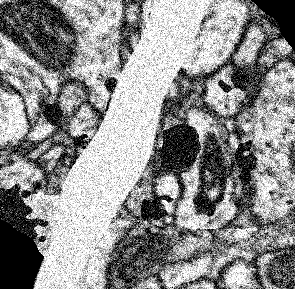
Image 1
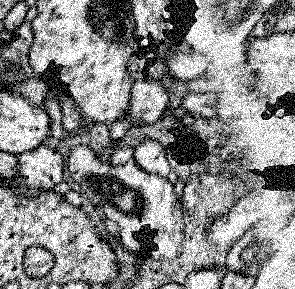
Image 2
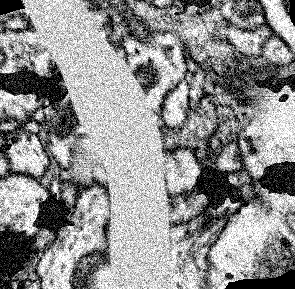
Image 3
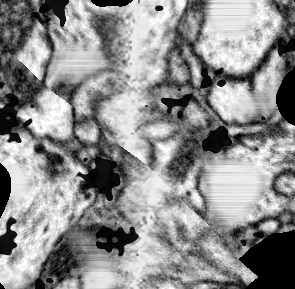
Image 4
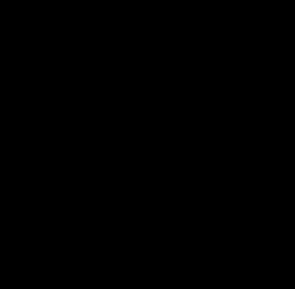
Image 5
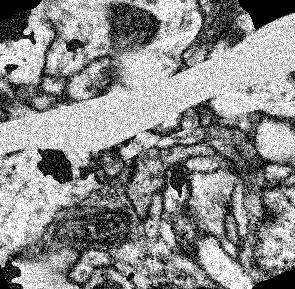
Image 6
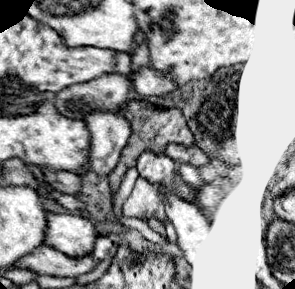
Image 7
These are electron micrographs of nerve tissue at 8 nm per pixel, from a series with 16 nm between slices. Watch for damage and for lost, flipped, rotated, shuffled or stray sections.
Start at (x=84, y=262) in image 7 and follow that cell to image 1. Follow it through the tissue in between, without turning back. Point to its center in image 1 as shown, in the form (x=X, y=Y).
(x=246, y=54)

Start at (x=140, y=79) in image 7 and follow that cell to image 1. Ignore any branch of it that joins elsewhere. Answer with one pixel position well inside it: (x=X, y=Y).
(x=52, y=156)

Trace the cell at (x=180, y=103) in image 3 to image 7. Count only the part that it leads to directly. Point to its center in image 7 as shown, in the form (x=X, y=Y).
(x=159, y=169)

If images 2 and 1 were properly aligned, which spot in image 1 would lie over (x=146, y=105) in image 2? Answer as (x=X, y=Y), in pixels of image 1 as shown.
(x=88, y=124)

